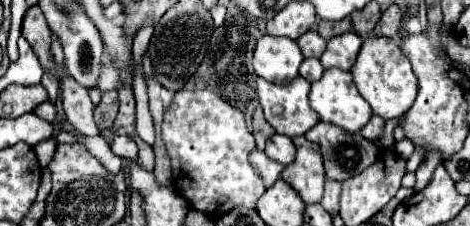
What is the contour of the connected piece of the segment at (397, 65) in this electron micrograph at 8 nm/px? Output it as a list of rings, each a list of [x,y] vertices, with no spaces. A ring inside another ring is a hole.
[[[367,36],[359,50],[357,62],[351,68],[351,74],[359,94],[369,102],[373,114],[385,120],[405,114],[417,96],[417,82],[415,82],[411,64],[403,54],[403,50],[399,48],[399,44],[391,38]]]

